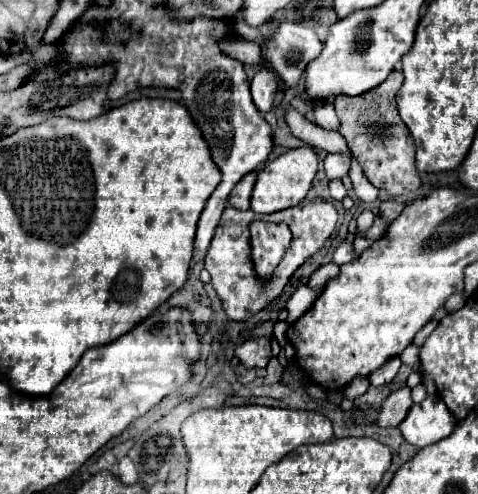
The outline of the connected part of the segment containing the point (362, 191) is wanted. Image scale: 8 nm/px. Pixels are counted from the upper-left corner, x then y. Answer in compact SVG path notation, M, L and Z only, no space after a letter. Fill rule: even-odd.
M350 156L350 172L348 172L348 176L350 176L350 180L352 180L352 184L354 184L354 192L356 192L356 196L362 200L362 202L374 202L376 198L378 198L378 190L364 178L364 174L362 174L362 170L360 170L360 164Z

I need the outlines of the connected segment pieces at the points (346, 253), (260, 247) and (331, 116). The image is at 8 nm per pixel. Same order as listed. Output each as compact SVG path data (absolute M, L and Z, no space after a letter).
M342 242L342 244L334 250L334 262L336 262L338 266L342 266L342 264L346 264L346 262L350 262L350 260L352 260L352 244Z
M252 222L250 224L250 246L252 246L252 262L256 274L268 282L284 258L286 250L292 244L292 232L286 224L270 224L270 222Z
M316 100L314 102L314 118L316 118L316 124L326 128L326 130L336 130L338 128L338 116L336 116L334 106L330 102Z

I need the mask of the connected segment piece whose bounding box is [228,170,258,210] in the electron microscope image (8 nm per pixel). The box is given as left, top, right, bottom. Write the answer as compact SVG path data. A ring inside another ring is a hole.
M254 170L252 174L246 174L232 190L230 198L228 198L228 204L238 208L238 210L248 210L250 208L250 198L252 198L252 190L254 190L254 184L256 184L256 176L258 172Z

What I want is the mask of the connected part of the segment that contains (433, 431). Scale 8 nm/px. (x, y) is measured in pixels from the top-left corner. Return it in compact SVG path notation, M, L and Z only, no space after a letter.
M434 394L426 396L424 402L414 404L406 420L400 424L402 436L416 448L424 448L428 444L448 438L454 432L454 428L456 418L448 414L444 402L440 402L440 398Z

